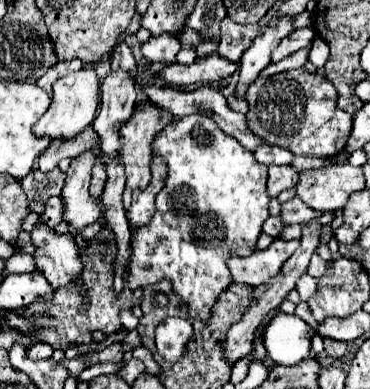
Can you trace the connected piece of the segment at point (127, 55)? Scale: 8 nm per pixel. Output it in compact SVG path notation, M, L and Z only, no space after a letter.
M118 44L114 48L114 56L112 56L112 70L122 68L124 72L132 72L132 78L138 80L138 70L136 70L136 62L134 56L130 52L130 48L126 44Z

